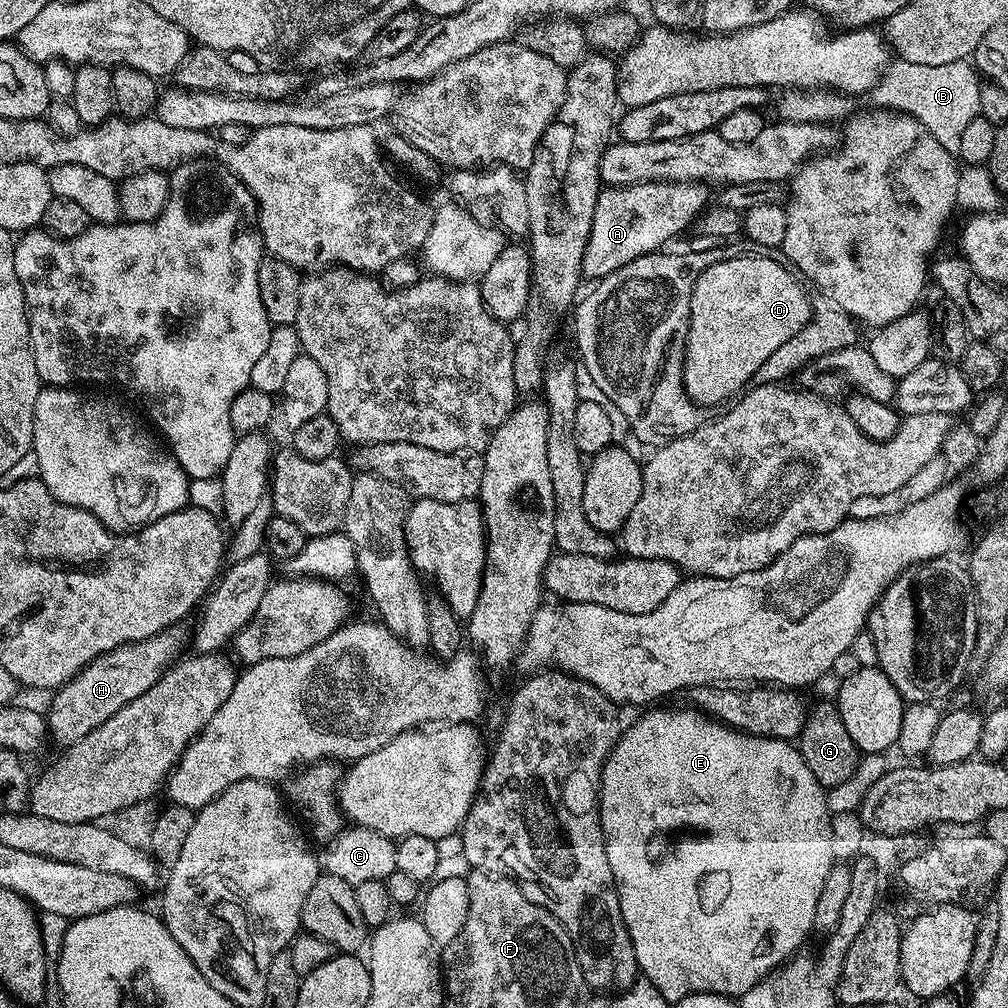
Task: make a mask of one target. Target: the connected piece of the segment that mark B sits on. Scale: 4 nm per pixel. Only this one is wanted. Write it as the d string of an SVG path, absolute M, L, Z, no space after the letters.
M905 60L889 63L884 79L876 85L874 97L881 109L905 112L925 128L948 152L958 153L962 130L980 115L981 77L965 61L946 62L946 66L918 66Z

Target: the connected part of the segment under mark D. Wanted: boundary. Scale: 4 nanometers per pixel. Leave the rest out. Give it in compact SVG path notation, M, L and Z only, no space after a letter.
M732 256L729 260L720 258L696 279L688 315L688 334L684 337L682 353L684 389L693 405L720 404L743 393L752 384L752 376L760 369L762 362L766 362L766 358L770 358L778 346L790 342L790 338L794 338L794 334L798 334L802 326L812 319L814 305L804 293L805 285L781 264L768 256Z

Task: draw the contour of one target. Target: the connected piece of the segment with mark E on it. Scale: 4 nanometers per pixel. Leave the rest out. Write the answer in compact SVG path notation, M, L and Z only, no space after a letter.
M656 706L651 710L645 711L648 712L645 716L638 717L629 728L627 725L621 731L620 740L612 748L612 753L606 758L604 769L600 775L600 825L602 826L604 845L606 846L606 862L610 862L610 874L614 874L618 902L622 910L622 922L626 926L626 930L630 934L630 942L634 946L639 975L653 984L658 990L658 994L662 994L662 998L675 1002L695 992L709 992L719 996L739 998L746 995L760 980L771 976L777 968L793 959L801 951L800 943L807 938L808 932L811 933L813 931L815 910L817 909L818 898L821 897L822 886L825 885L827 875L830 874L833 865L838 860L831 845L832 813L828 811L828 793L818 782L818 778L814 778L810 766L806 766L800 749L795 743L787 740L775 740L769 736L751 736L748 732L740 732L736 728L729 728L727 724L721 724L719 720L713 720L711 716L705 716L703 712L692 706L683 706L684 708L660 707L664 706Z

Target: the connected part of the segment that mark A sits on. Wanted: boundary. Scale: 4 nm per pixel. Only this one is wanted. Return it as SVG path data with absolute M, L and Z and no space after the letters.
M655 180L649 184L635 184L625 188L605 187L594 206L594 222L590 226L590 238L582 258L582 276L585 281L599 282L604 277L614 274L622 266L634 262L634 258L648 256L651 252L663 249L667 240L675 238L679 232L694 224L709 203L709 189L695 180L674 182L673 180Z

